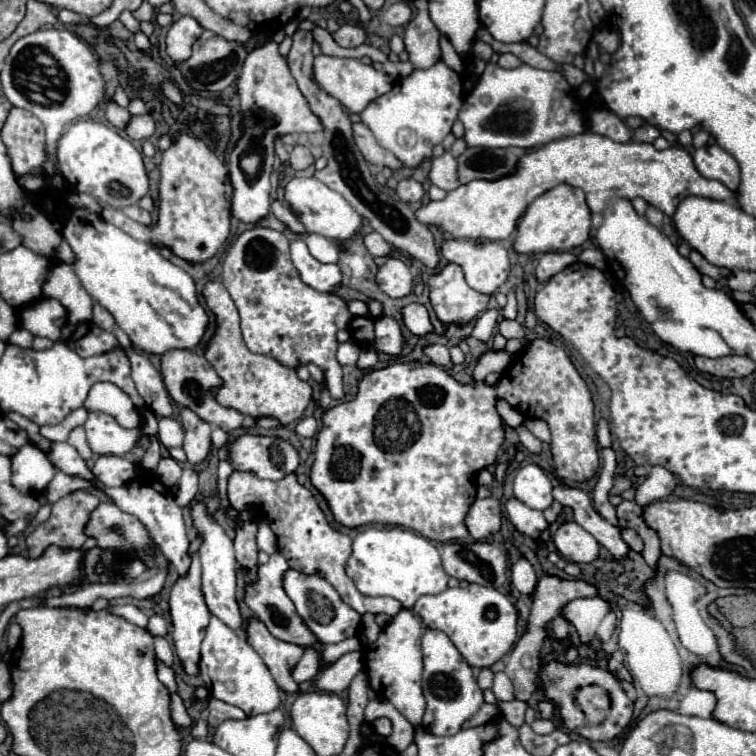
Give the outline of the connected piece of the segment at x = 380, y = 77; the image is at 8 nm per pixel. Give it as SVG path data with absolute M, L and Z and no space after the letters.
M321 54L315 58L313 74L315 74L315 82L329 96L337 98L345 108L349 108L349 112L361 112L369 102L387 94L393 88L393 78L387 72L375 70L373 66L367 66L361 60L353 60L353 58L333 58Z

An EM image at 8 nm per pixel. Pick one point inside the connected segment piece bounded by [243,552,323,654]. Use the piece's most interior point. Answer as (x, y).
(266, 596)

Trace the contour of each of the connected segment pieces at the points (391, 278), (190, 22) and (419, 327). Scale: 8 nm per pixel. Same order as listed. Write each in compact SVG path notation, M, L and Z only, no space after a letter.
M389 258L377 270L377 286L391 298L403 298L413 290L413 276L399 258Z
M181 16L171 24L167 32L167 54L175 64L181 64L191 56L191 46L201 36L201 32L201 24L191 16Z
M409 304L403 308L403 320L405 320L405 326L413 332L413 334L423 334L431 333L433 326L429 322L429 314L425 310L425 306L421 304Z

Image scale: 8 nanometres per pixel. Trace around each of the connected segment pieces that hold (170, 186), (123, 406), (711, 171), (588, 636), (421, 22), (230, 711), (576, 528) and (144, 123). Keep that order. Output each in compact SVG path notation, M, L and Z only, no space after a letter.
M181 130L173 146L163 152L159 172L159 204L157 222L153 226L143 226L115 208L105 208L101 212L103 220L115 224L135 240L169 248L175 256L189 264L207 262L231 234L233 186L229 182L225 164L201 138L191 136L189 130Z
M97 382L83 404L89 412L105 412L117 418L123 428L135 428L139 424L139 414L131 402L131 398L111 382Z
M711 144L711 146L703 146L697 148L693 154L695 166L697 170L705 176L705 178L713 178L723 182L727 188L737 190L739 186L739 164L737 160L725 152L721 146Z
M599 596L575 598L561 608L561 616L577 630L581 644L589 644L609 610L609 604Z
M423 6L419 8L417 16L409 22L403 38L405 48L409 52L409 60L415 68L431 68L441 58L441 32L437 30Z
M215 698L209 700L207 708L209 708L209 726L211 728L217 728L225 720L243 720L245 718L243 710L237 710L235 706L229 706L225 702L217 702Z
M565 522L557 528L553 536L553 544L559 554L569 562L593 562L599 554L597 540L583 530L577 522Z
M149 114L143 116L133 116L129 126L127 126L127 136L131 140L145 140L155 132L155 122Z

